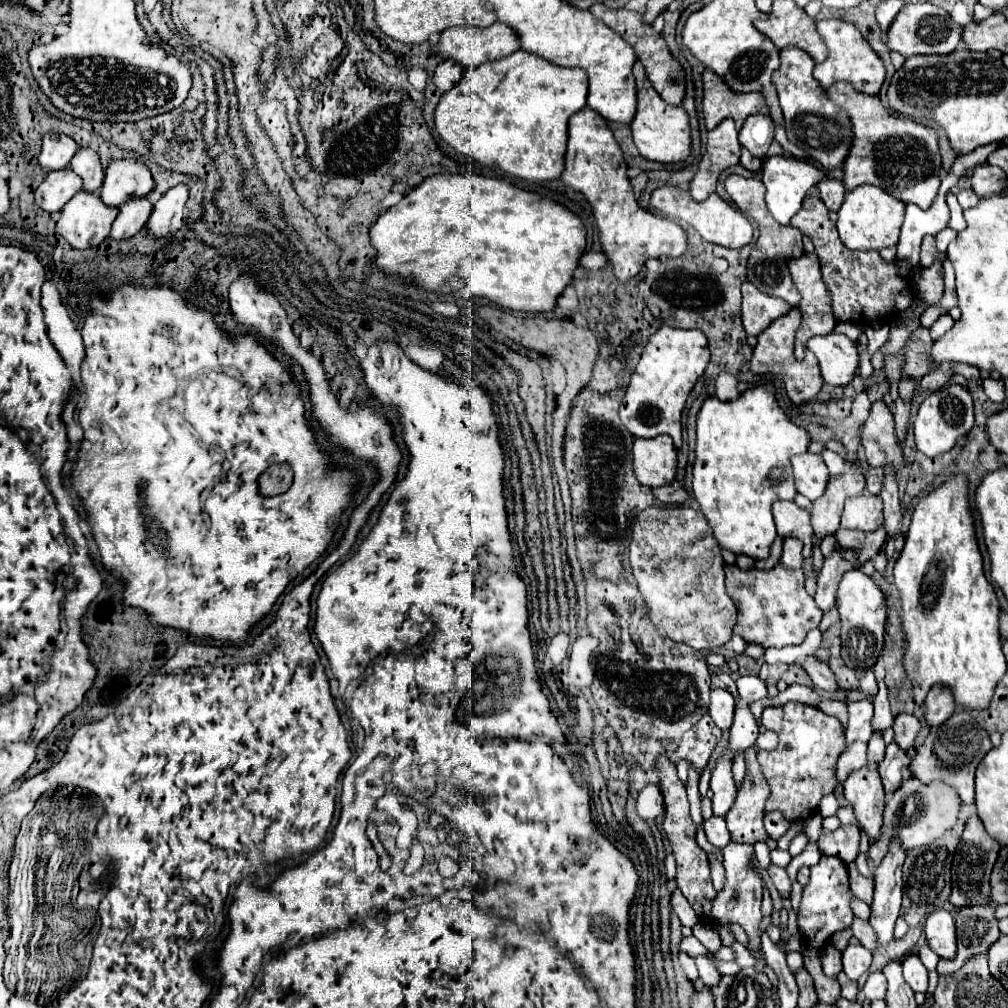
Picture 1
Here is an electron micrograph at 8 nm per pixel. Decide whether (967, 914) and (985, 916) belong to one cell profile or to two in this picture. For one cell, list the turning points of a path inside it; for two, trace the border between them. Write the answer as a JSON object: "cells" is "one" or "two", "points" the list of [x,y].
{"cells":"one","points":[[981,913]]}

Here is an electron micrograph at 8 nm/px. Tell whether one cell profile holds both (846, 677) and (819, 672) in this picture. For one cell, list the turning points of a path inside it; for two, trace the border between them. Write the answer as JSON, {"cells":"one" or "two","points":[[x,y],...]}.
{"cells":"two","points":[[826,661],[829,664],[829,667],[833,670],[837,683],[842,687],[842,689]]}

